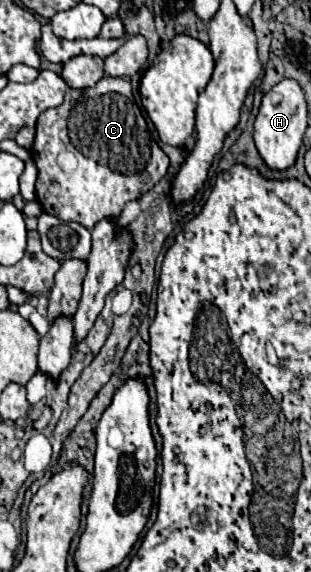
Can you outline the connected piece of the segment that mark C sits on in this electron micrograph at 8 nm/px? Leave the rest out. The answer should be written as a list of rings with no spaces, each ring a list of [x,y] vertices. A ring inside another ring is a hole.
[[[103,76],[93,88],[67,90],[65,102],[61,106],[45,110],[37,120],[37,136],[31,148],[31,158],[39,170],[37,200],[43,210],[63,222],[79,222],[87,230],[91,230],[99,220],[107,216],[119,216],[125,204],[149,192],[167,174],[169,166],[169,158],[145,126],[145,120],[133,100],[131,82],[127,78],[113,76]],[[63,152],[73,154],[77,160],[69,172],[59,164],[59,156]]]

